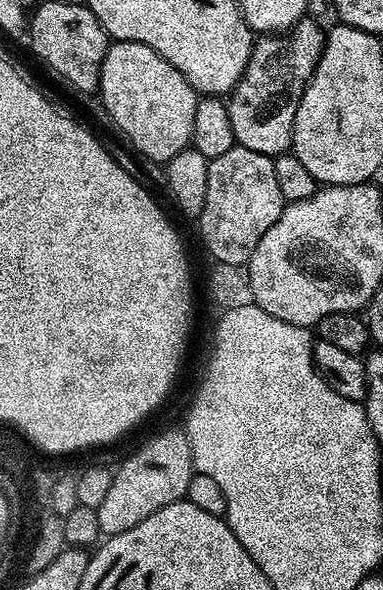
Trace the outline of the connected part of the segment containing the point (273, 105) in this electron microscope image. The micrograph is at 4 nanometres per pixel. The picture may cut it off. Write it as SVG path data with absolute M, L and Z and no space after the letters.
M304 18L282 34L263 34L254 41L245 74L226 101L236 144L272 158L288 151L299 95L307 88L323 53L324 29Z

